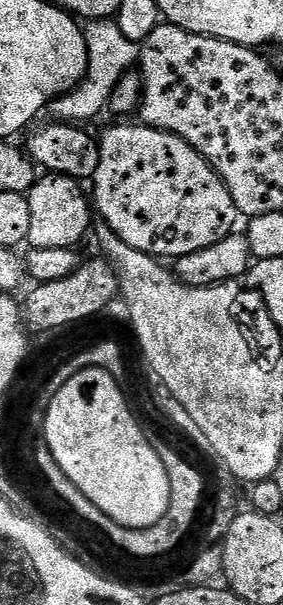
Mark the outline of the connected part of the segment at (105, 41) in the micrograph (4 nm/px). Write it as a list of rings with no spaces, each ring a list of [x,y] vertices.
[[[113,20],[89,22],[83,33],[85,46],[88,47],[86,76],[72,92],[50,101],[46,113],[51,116],[49,117],[51,120],[64,123],[86,123],[82,121],[98,116],[105,107],[107,109],[111,104],[115,88],[122,81],[124,74],[129,72],[141,58],[141,44],[125,39],[124,33]]]

